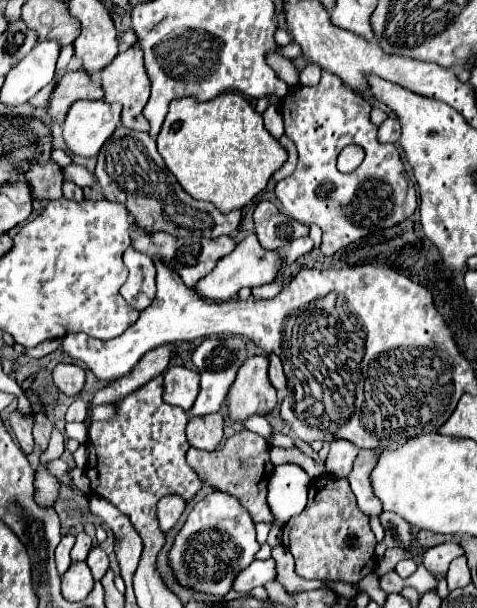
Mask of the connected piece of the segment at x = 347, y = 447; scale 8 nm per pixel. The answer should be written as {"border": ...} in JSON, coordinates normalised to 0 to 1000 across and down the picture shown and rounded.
{"border":[[[698,725],[686,758],[681,758],[681,778],[698,781],[702,788],[727,788],[740,775],[740,758],[753,745],[753,735],[732,725]]]}

